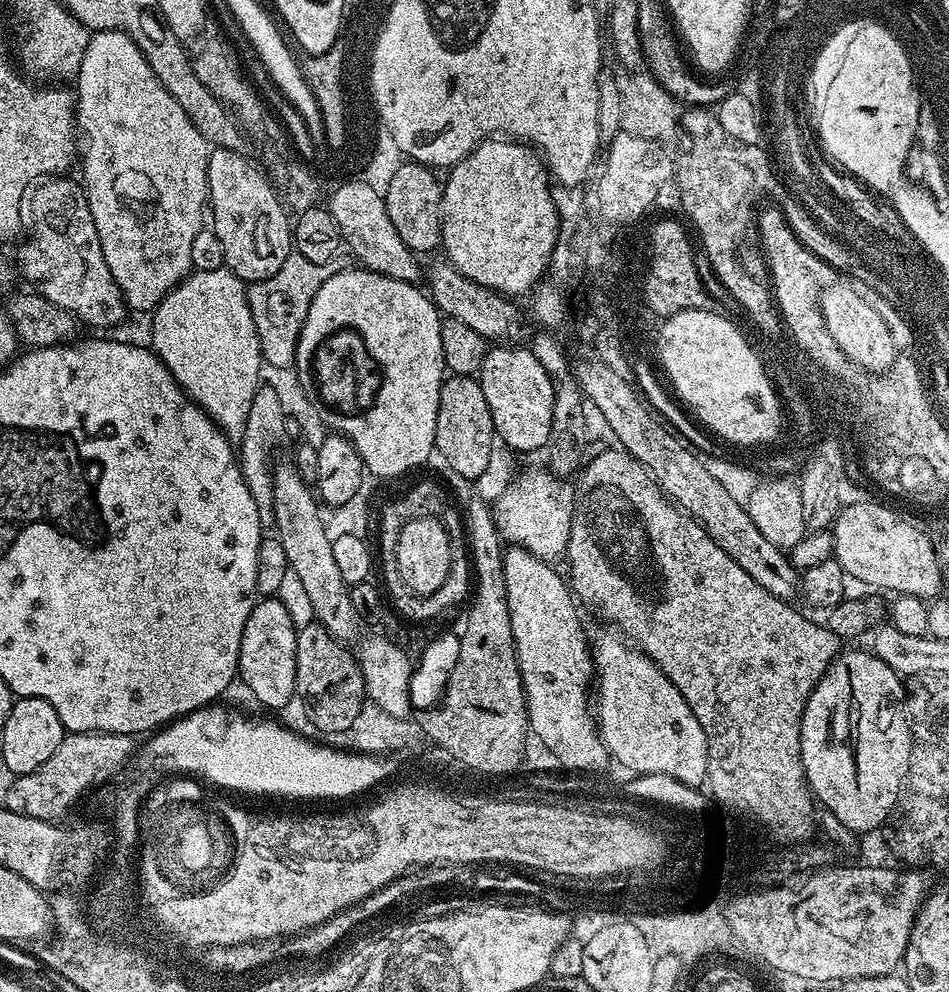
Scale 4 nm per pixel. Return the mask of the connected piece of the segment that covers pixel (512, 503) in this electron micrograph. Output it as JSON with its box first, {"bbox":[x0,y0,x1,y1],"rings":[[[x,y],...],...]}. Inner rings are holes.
{"bbox":[494,467,576,562],"rings":[[[543,467],[532,468],[516,476],[494,500],[496,525],[501,540],[517,548],[525,548],[540,560],[556,562],[568,551],[572,529],[572,513],[576,510],[574,488],[567,479],[560,479]]]}

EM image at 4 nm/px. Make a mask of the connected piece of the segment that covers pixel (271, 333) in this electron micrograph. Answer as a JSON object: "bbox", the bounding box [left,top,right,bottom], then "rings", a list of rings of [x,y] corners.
{"bbox":[247,252,340,369],"rings":[[[293,252],[287,256],[277,273],[270,278],[253,281],[247,287],[249,310],[253,316],[263,362],[284,369],[295,365],[297,340],[305,324],[306,314],[309,313],[310,302],[318,292],[318,287],[339,270],[340,266],[335,259],[318,265]]]}

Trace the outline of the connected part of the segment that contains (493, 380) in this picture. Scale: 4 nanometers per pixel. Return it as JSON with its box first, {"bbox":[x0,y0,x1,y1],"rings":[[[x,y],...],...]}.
{"bbox":[478,346,554,452],"rings":[[[492,346],[482,362],[478,379],[482,386],[482,394],[486,394],[486,406],[490,406],[490,418],[494,418],[496,435],[501,445],[513,448],[516,452],[540,452],[547,446],[550,438],[551,419],[554,415],[554,386],[550,375],[543,368],[531,347]]]}

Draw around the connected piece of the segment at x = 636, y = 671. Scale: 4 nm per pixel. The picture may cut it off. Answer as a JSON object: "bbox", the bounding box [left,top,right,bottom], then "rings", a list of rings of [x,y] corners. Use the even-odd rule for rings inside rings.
{"bbox":[592,631,708,789],"rings":[[[607,631],[598,633],[596,640],[594,636],[592,663],[594,716],[609,757],[629,768],[629,773],[669,775],[699,789],[708,779],[708,743],[694,710],[645,652],[629,646],[615,631]]]}

